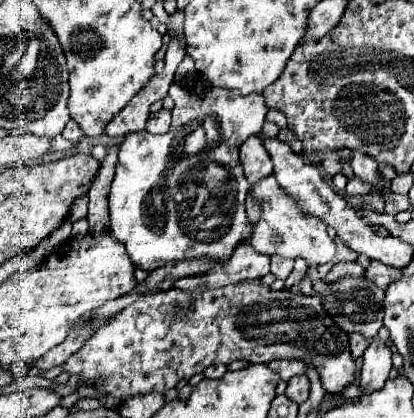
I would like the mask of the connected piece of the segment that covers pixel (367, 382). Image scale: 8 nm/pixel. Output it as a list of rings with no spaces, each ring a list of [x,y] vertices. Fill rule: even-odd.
[[[373,340],[369,348],[363,354],[363,368],[361,368],[361,388],[367,392],[375,392],[383,388],[393,364],[391,364],[391,350],[381,344],[379,340]]]

